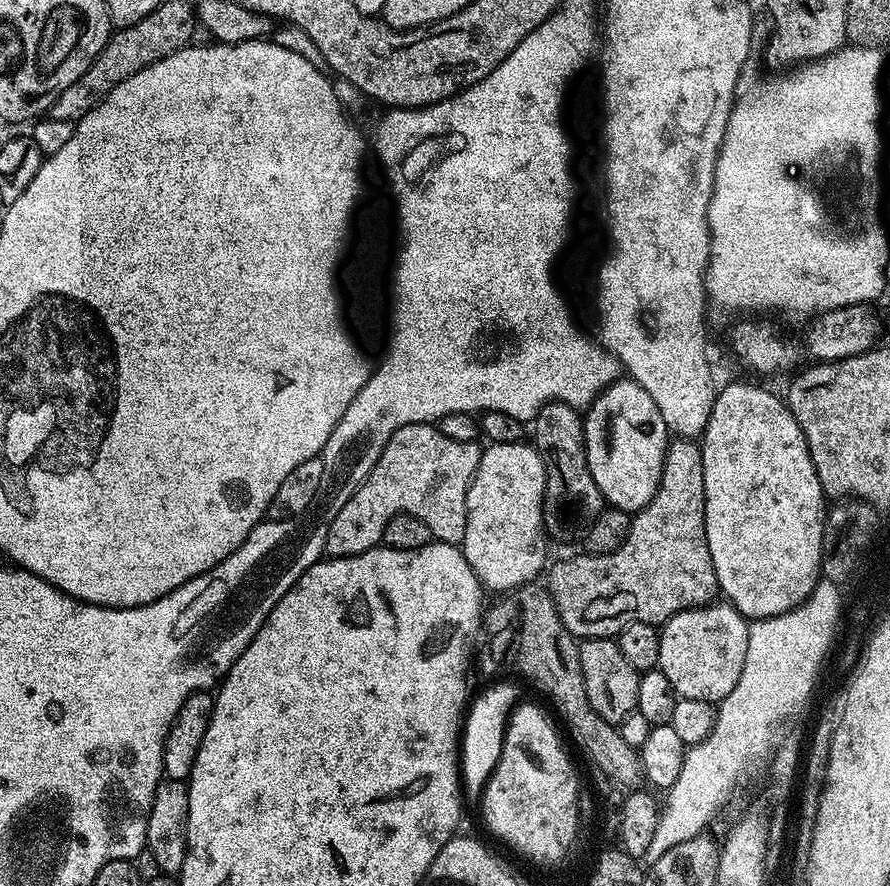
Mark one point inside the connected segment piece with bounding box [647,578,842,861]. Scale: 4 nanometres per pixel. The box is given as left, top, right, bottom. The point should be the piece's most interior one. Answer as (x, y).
(782, 651)

